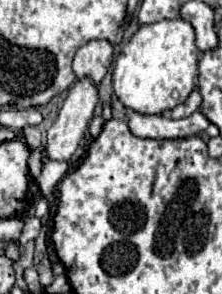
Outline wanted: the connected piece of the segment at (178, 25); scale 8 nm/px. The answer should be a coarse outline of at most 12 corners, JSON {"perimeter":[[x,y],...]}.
{"perimeter":[[141,25],[115,61],[113,93],[151,115],[197,88],[195,31]]}

